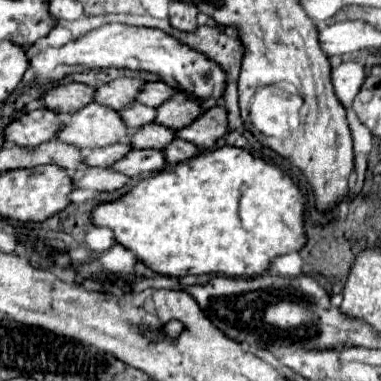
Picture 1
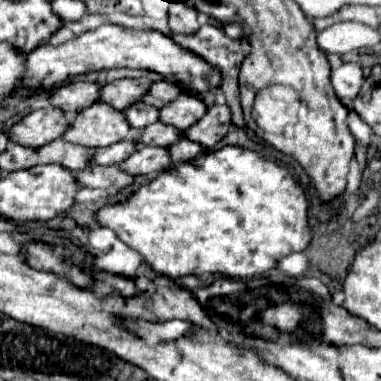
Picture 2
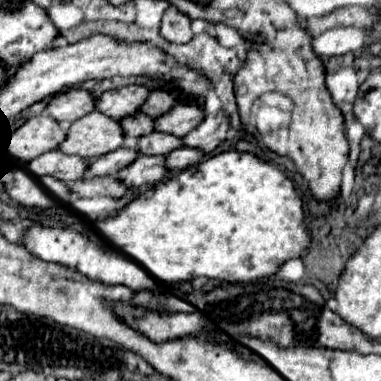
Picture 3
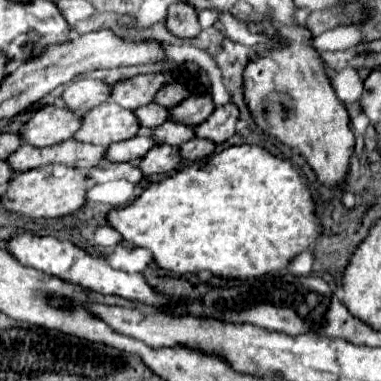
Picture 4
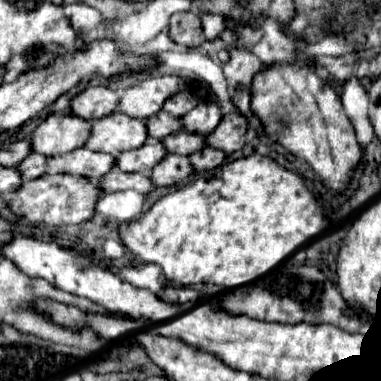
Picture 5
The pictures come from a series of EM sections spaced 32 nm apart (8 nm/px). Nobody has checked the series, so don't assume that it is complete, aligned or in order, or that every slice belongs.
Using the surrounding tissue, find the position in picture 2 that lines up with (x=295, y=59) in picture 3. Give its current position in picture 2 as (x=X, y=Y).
(x=299, y=54)

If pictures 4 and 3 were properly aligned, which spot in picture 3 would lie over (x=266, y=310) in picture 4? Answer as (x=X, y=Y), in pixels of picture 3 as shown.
(x=261, y=316)

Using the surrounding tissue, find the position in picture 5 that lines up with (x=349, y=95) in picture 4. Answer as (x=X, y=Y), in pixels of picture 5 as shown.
(x=354, y=106)

